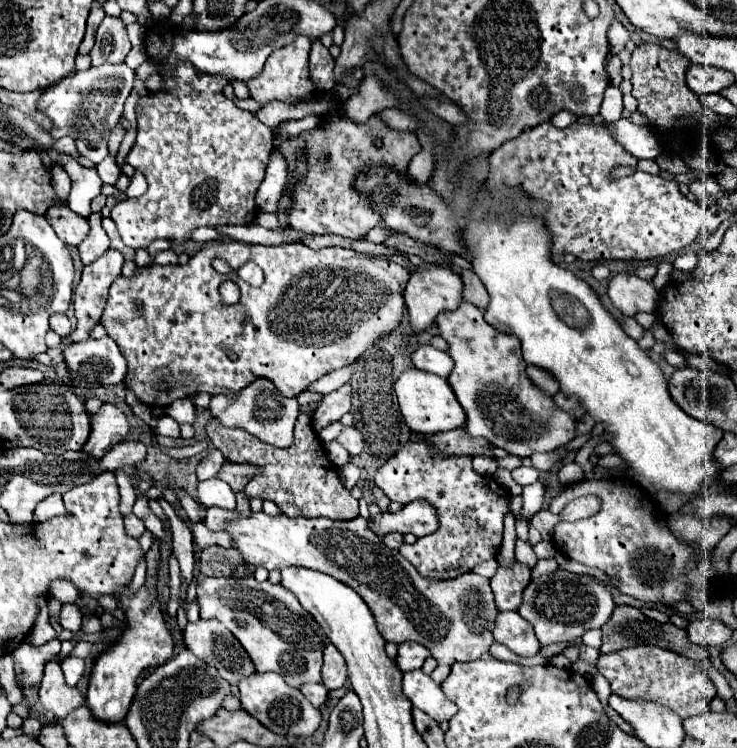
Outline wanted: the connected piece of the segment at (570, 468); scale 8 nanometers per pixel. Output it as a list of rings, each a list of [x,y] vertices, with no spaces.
[[[568,463],[560,469],[558,473],[558,481],[562,485],[568,485],[568,483],[576,483],[576,481],[582,481],[584,479],[584,471],[576,465],[576,463]]]

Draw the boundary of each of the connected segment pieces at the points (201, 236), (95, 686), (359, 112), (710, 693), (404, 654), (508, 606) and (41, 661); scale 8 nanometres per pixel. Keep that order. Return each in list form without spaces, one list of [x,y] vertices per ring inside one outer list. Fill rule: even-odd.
[[[201,227],[191,233],[190,240],[202,243],[216,241],[216,234],[221,237],[221,234],[217,231],[216,228]]]
[[[142,587],[136,595],[130,595],[128,589],[122,589],[122,593],[118,593],[118,601],[128,617],[128,627],[120,635],[118,643],[96,659],[86,695],[86,705],[92,711],[94,719],[106,723],[124,721],[136,695],[140,673],[148,667],[158,667],[168,661],[174,647],[164,613],[160,611],[160,601],[156,597],[150,597],[146,593],[146,587]]]
[[[364,77],[360,91],[344,103],[344,113],[354,123],[366,123],[376,111],[396,105],[396,99],[382,87],[376,77]]]
[[[654,645],[624,647],[610,655],[600,655],[598,673],[602,673],[608,679],[612,693],[630,701],[654,701],[658,705],[672,709],[680,719],[702,713],[716,697],[716,687],[710,681],[710,677],[698,667],[694,667],[690,659],[666,649],[658,649]]]
[[[406,641],[406,643],[398,645],[396,665],[406,673],[406,671],[412,671],[412,669],[420,669],[426,657],[430,657],[428,647],[414,643],[414,641]]]
[[[519,562],[512,567],[498,567],[496,575],[490,579],[498,611],[514,611],[522,601],[522,589],[530,583],[530,573],[522,573],[522,566],[525,571],[531,569],[521,564]]]
[[[52,639],[40,647],[32,647],[28,643],[22,643],[18,649],[14,649],[12,659],[14,665],[20,667],[20,677],[18,683],[22,689],[26,687],[36,687],[40,685],[42,677],[44,677],[44,665],[48,659],[56,657],[61,650],[61,641]]]

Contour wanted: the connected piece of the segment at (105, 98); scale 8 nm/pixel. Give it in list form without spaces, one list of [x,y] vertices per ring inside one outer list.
[[[126,63],[102,65],[98,69],[90,67],[88,71],[76,71],[68,75],[66,81],[48,87],[38,101],[38,107],[54,121],[54,129],[50,133],[54,139],[60,139],[64,135],[74,137],[78,151],[86,155],[92,163],[100,163],[110,155],[108,135],[122,115],[124,101],[128,99],[132,87],[134,71]]]

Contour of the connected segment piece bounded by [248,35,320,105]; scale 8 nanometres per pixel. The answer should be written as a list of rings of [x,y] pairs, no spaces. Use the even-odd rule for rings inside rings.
[[[296,37],[294,43],[282,47],[282,49],[276,49],[266,65],[264,65],[264,71],[260,73],[260,77],[254,77],[254,81],[250,81],[248,89],[250,89],[250,95],[252,99],[256,99],[258,103],[268,103],[272,99],[278,99],[278,101],[310,101],[310,99],[316,99],[320,93],[316,93],[310,77],[308,77],[308,53],[310,53],[310,47],[312,47],[312,41],[308,37]]]

